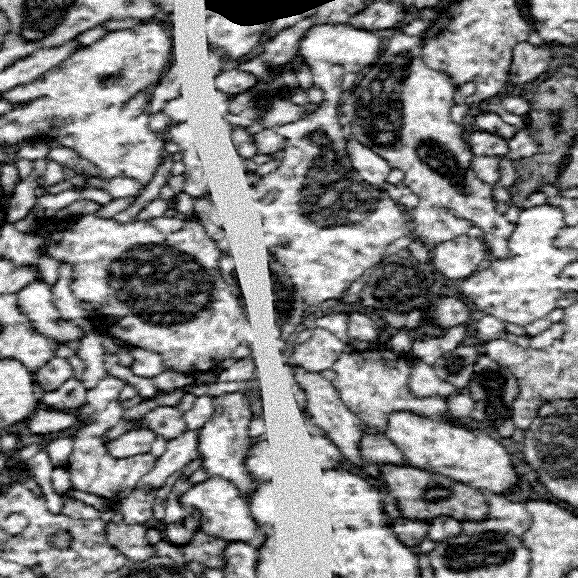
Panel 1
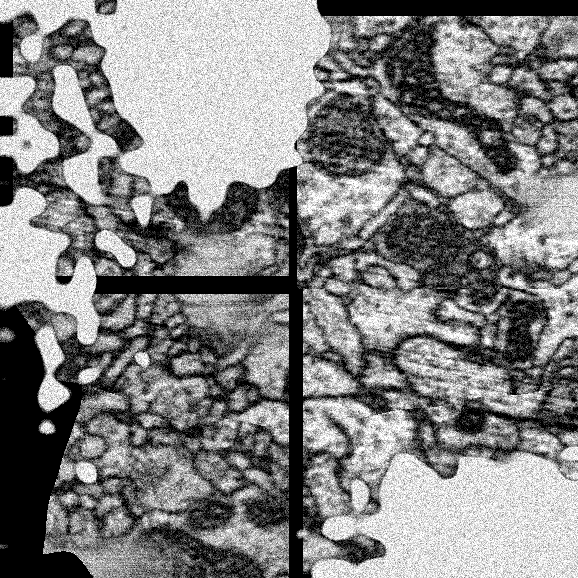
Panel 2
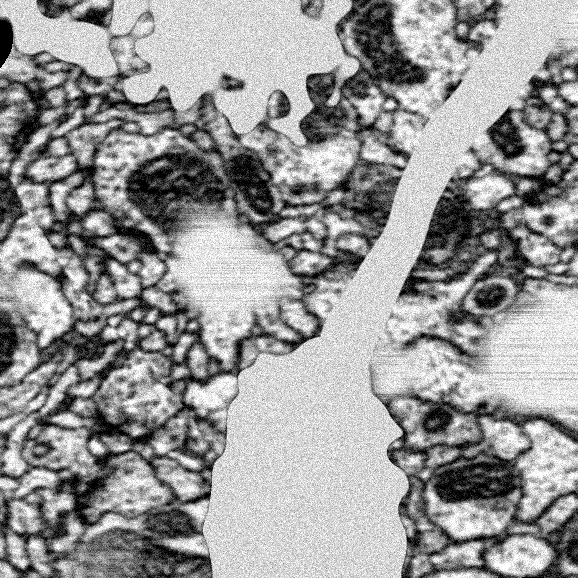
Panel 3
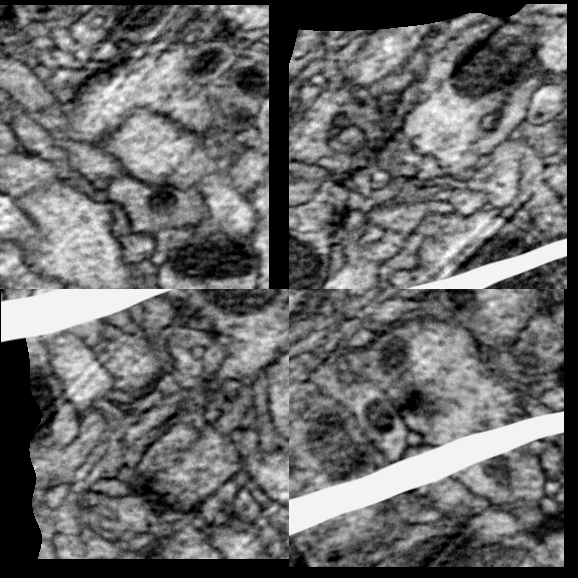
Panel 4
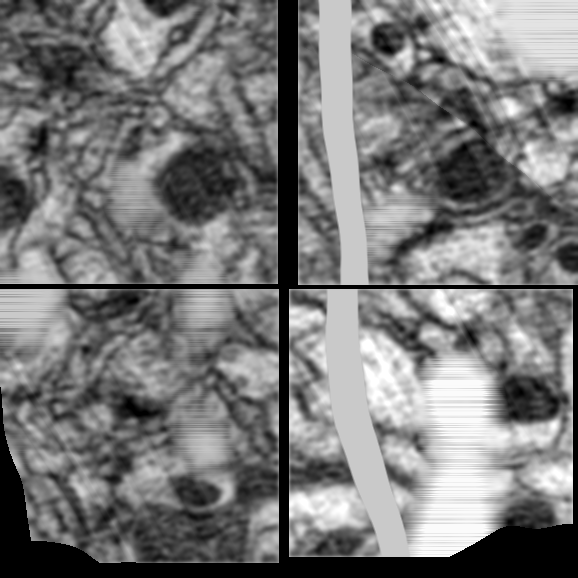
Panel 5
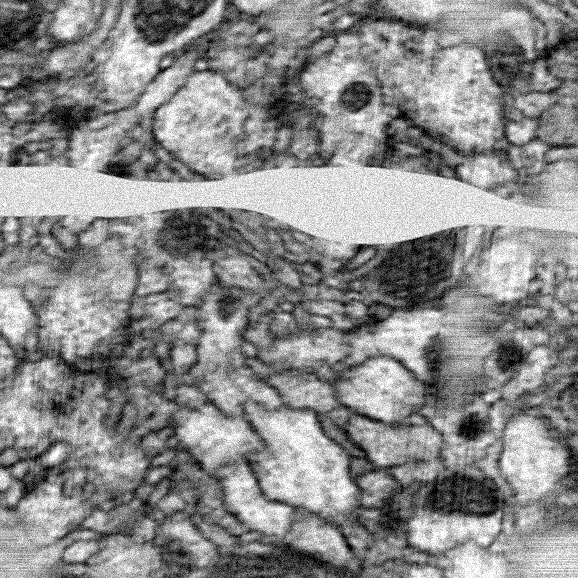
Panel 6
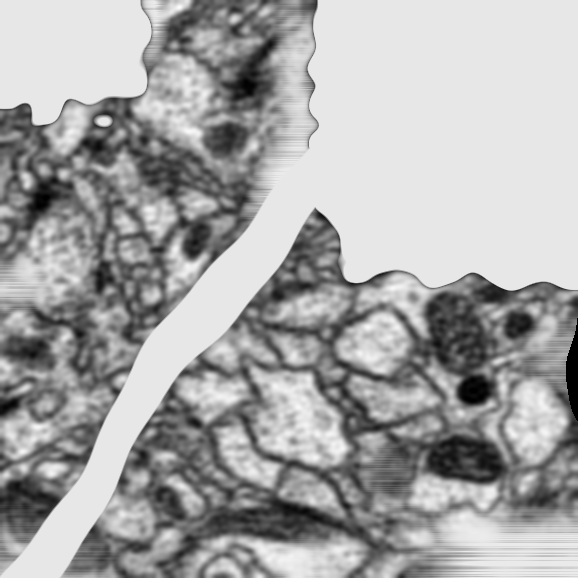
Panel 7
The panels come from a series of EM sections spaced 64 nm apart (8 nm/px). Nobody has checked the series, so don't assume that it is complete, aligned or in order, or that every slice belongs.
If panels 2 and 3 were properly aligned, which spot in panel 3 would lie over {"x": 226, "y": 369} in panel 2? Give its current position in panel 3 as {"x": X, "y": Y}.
{"x": 186, "y": 348}

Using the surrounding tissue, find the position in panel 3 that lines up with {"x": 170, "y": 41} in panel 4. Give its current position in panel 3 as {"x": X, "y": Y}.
{"x": 460, "y": 269}

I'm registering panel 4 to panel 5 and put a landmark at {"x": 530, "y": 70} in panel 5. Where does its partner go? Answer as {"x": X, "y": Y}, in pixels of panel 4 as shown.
{"x": 523, "y": 487}

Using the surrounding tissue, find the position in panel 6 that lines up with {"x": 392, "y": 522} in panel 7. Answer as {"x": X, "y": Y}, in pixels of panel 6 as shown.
{"x": 393, "y": 560}

